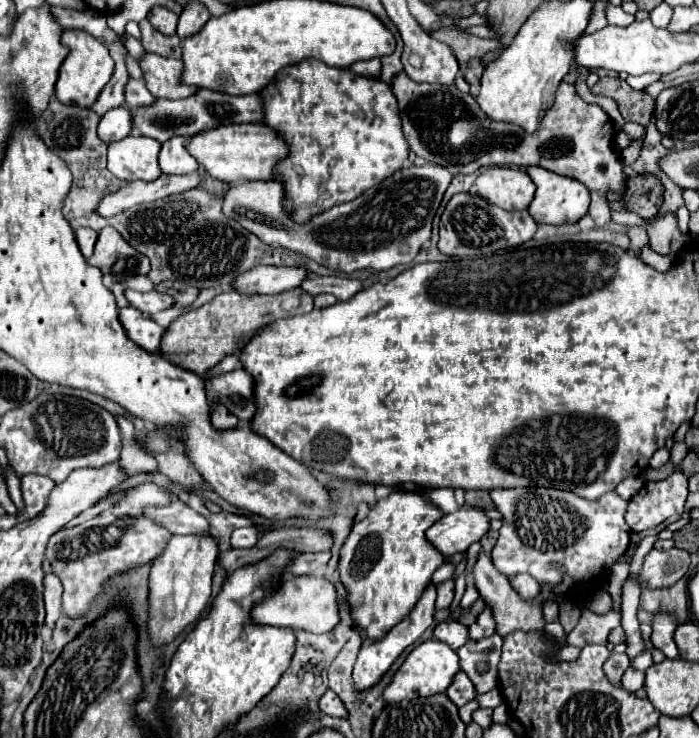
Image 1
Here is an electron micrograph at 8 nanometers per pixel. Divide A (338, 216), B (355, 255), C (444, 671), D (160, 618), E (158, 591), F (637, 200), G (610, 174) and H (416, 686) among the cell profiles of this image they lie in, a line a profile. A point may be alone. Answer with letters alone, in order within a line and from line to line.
A B
C H
D E
F
G

